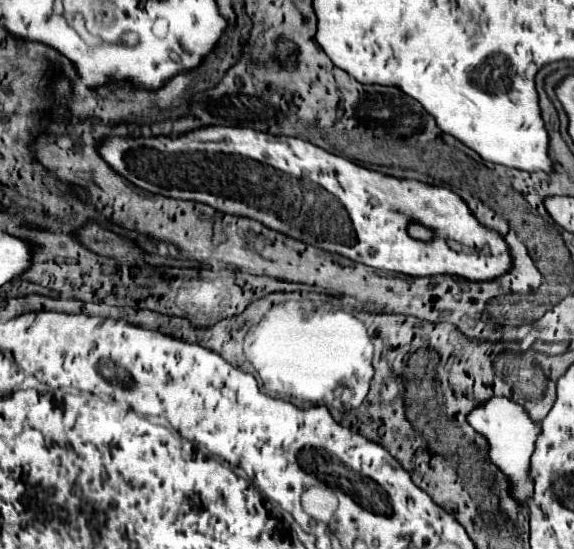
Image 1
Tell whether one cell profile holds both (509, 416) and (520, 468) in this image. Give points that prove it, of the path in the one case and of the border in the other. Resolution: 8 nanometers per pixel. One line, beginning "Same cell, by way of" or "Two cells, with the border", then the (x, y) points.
Same cell, by way of (511, 442)

